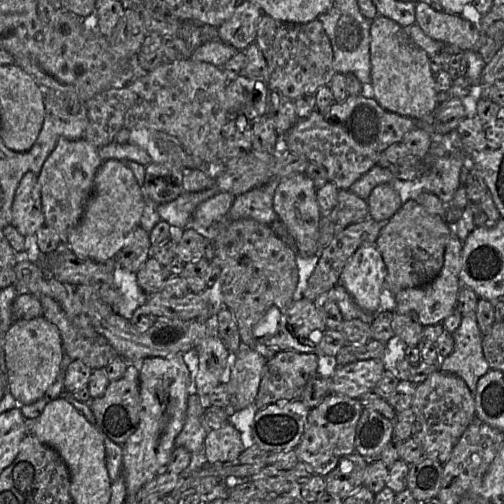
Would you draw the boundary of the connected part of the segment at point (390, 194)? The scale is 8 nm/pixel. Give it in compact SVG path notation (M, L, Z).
M391 184L376 186L367 199L369 217L381 223L390 220L402 207L403 201Z

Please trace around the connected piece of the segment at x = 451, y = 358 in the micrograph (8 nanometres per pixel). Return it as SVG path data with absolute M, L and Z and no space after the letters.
M463 316L453 333L453 351L439 363L439 370L459 376L474 396L479 378L491 370L483 353L483 336L476 316Z

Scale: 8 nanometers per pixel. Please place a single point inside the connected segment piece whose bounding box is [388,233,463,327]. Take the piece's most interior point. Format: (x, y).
(431, 304)

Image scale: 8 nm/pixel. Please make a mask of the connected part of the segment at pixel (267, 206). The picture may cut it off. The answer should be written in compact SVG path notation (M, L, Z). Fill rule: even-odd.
M273 184L259 186L235 196L225 221L250 218L270 225L277 220L273 209Z

